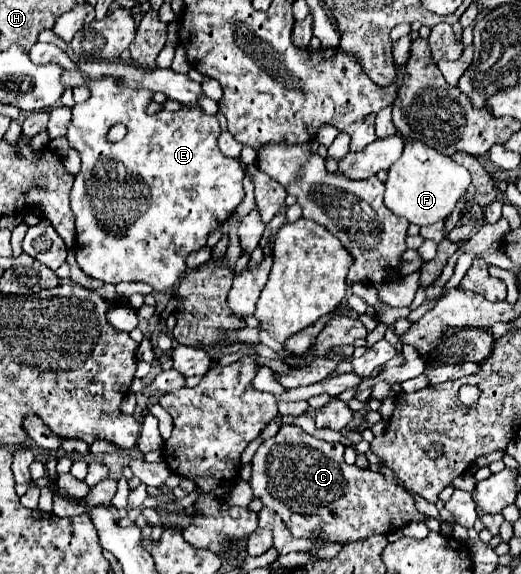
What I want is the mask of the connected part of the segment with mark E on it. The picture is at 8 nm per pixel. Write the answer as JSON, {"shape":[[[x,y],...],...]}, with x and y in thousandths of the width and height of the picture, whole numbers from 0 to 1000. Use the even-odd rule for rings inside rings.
{"shape":[[[63,77],[56,101],[67,111],[113,111],[121,118],[117,143],[142,153],[167,150],[175,167],[159,181],[140,185],[140,209],[129,226],[136,258],[152,261],[155,296],[136,331],[136,366],[144,373],[144,443],[155,470],[205,495],[225,491],[282,491],[298,509],[317,509],[340,498],[359,470],[359,446],[393,429],[409,397],[424,397],[432,383],[466,348],[470,293],[459,279],[436,275],[420,265],[417,237],[424,233],[413,202],[397,202],[382,185],[347,188],[344,195],[309,192],[305,199],[282,199],[282,185],[294,178],[294,160],[274,153],[248,153],[225,132],[171,136],[152,122],[106,77]],[[217,216],[240,216],[244,237],[232,247],[205,247],[205,226]]]}

